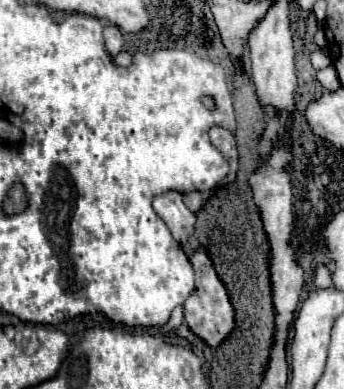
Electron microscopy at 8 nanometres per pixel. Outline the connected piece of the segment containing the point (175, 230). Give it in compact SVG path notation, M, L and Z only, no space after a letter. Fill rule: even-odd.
M176 191L162 193L160 197L154 199L154 211L168 225L178 243L182 245L188 243L188 237L194 233L196 214L184 205L182 193Z

